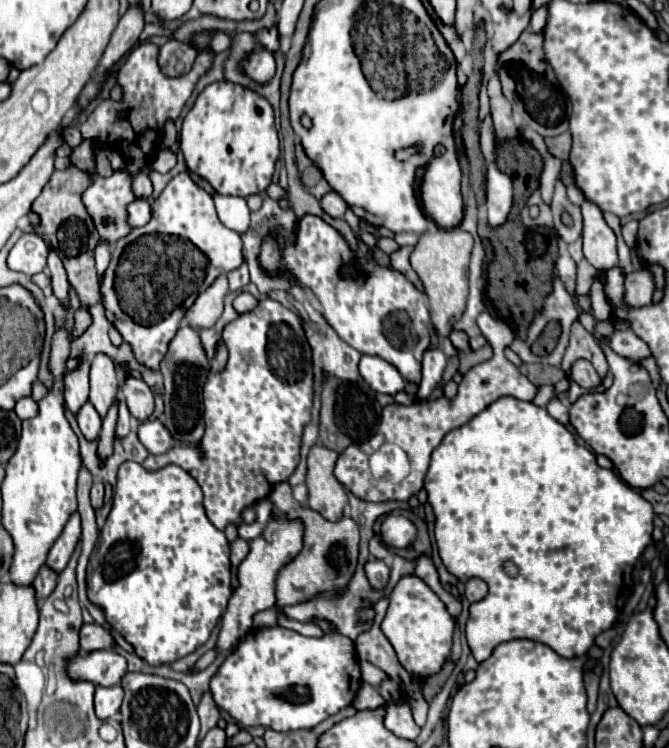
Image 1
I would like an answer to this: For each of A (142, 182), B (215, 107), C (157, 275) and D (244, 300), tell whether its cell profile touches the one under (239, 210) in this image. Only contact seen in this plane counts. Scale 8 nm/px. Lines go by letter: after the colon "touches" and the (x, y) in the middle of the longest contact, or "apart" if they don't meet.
A: apart
B: touches (231, 195)
C: touches (220, 219)
D: apart

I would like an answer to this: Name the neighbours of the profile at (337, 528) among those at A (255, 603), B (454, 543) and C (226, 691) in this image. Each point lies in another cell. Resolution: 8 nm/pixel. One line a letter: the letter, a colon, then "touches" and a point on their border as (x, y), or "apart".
A: touches (285, 565)
B: apart
C: touches (265, 627)

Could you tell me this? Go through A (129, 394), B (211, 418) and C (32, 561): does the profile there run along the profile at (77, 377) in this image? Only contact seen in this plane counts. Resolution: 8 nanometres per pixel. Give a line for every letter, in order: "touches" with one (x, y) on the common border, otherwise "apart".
A: apart
B: apart
C: touches (62, 390)

